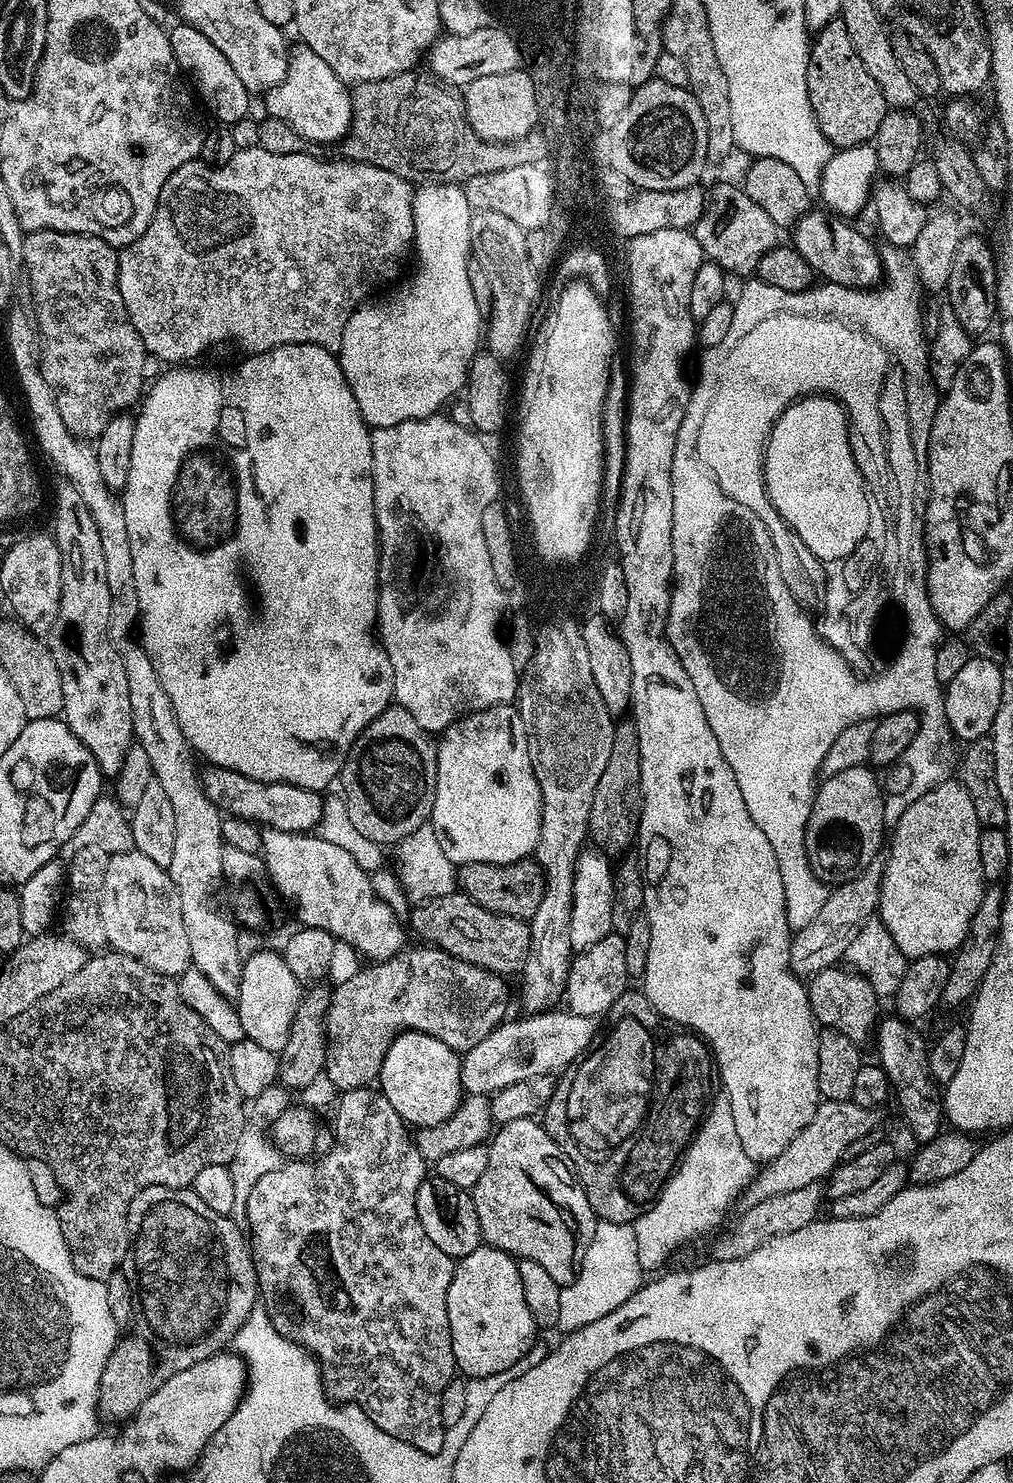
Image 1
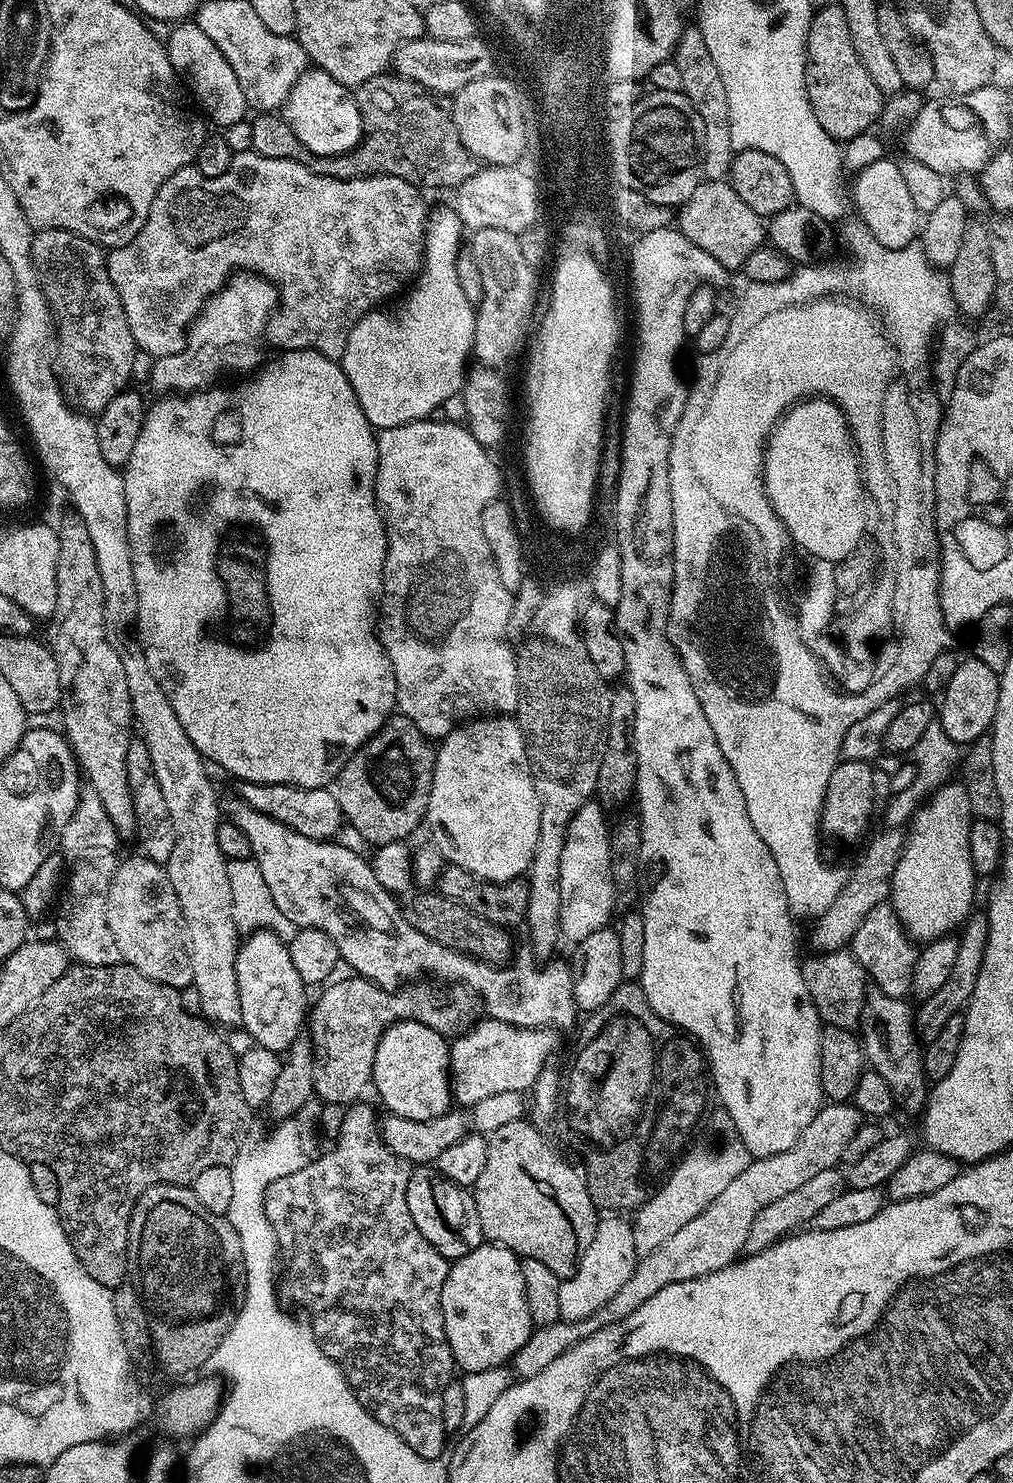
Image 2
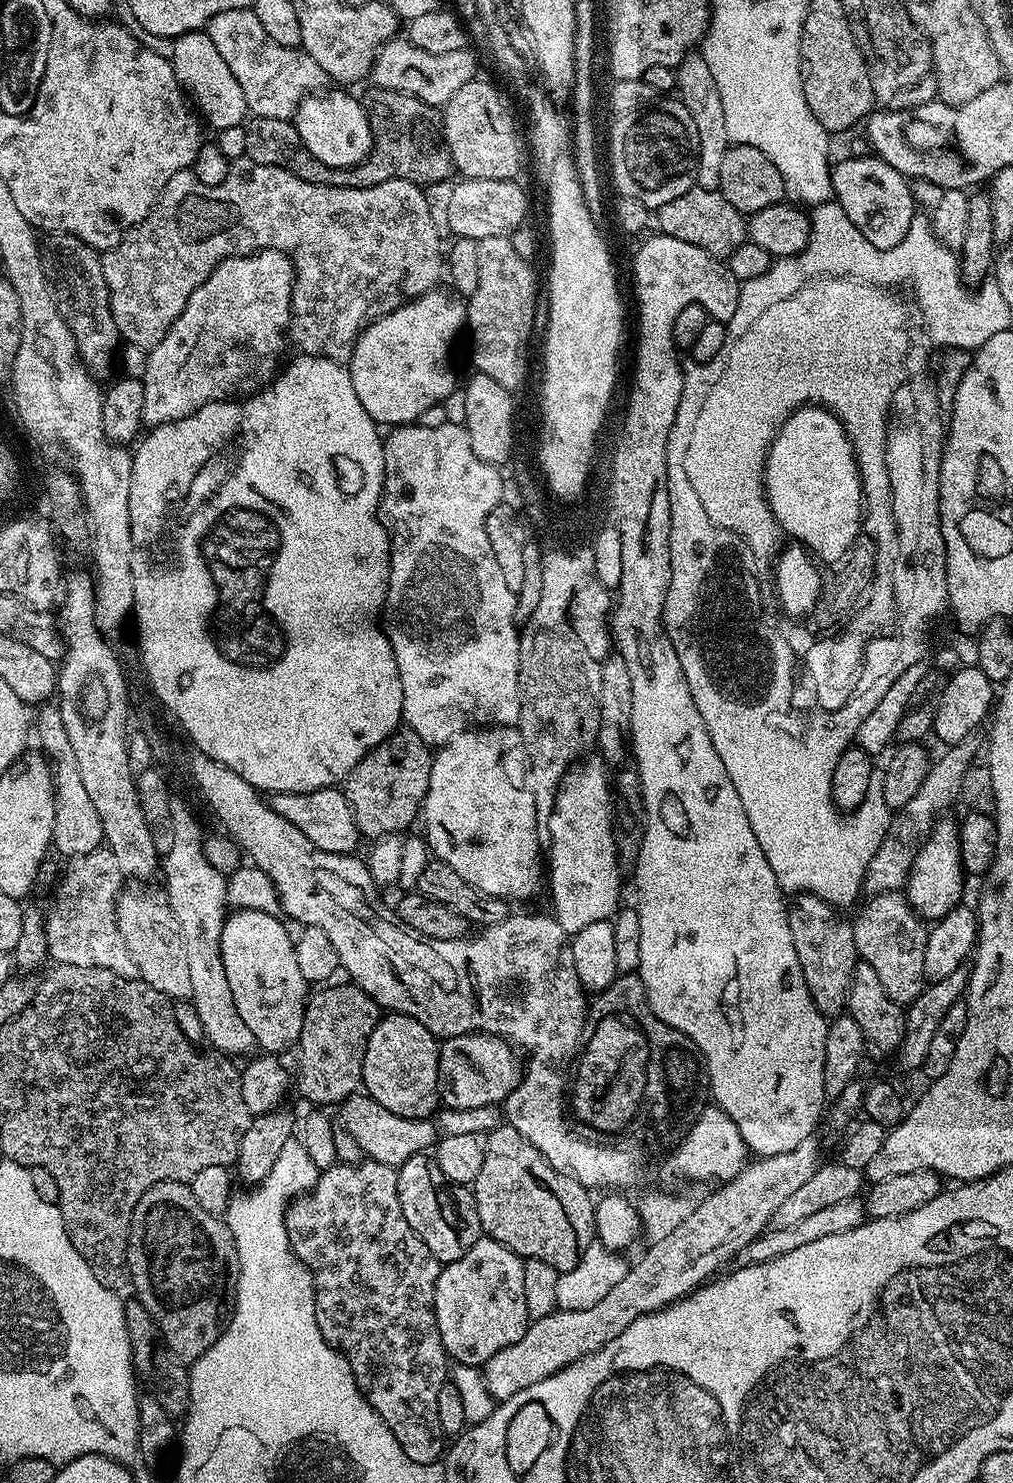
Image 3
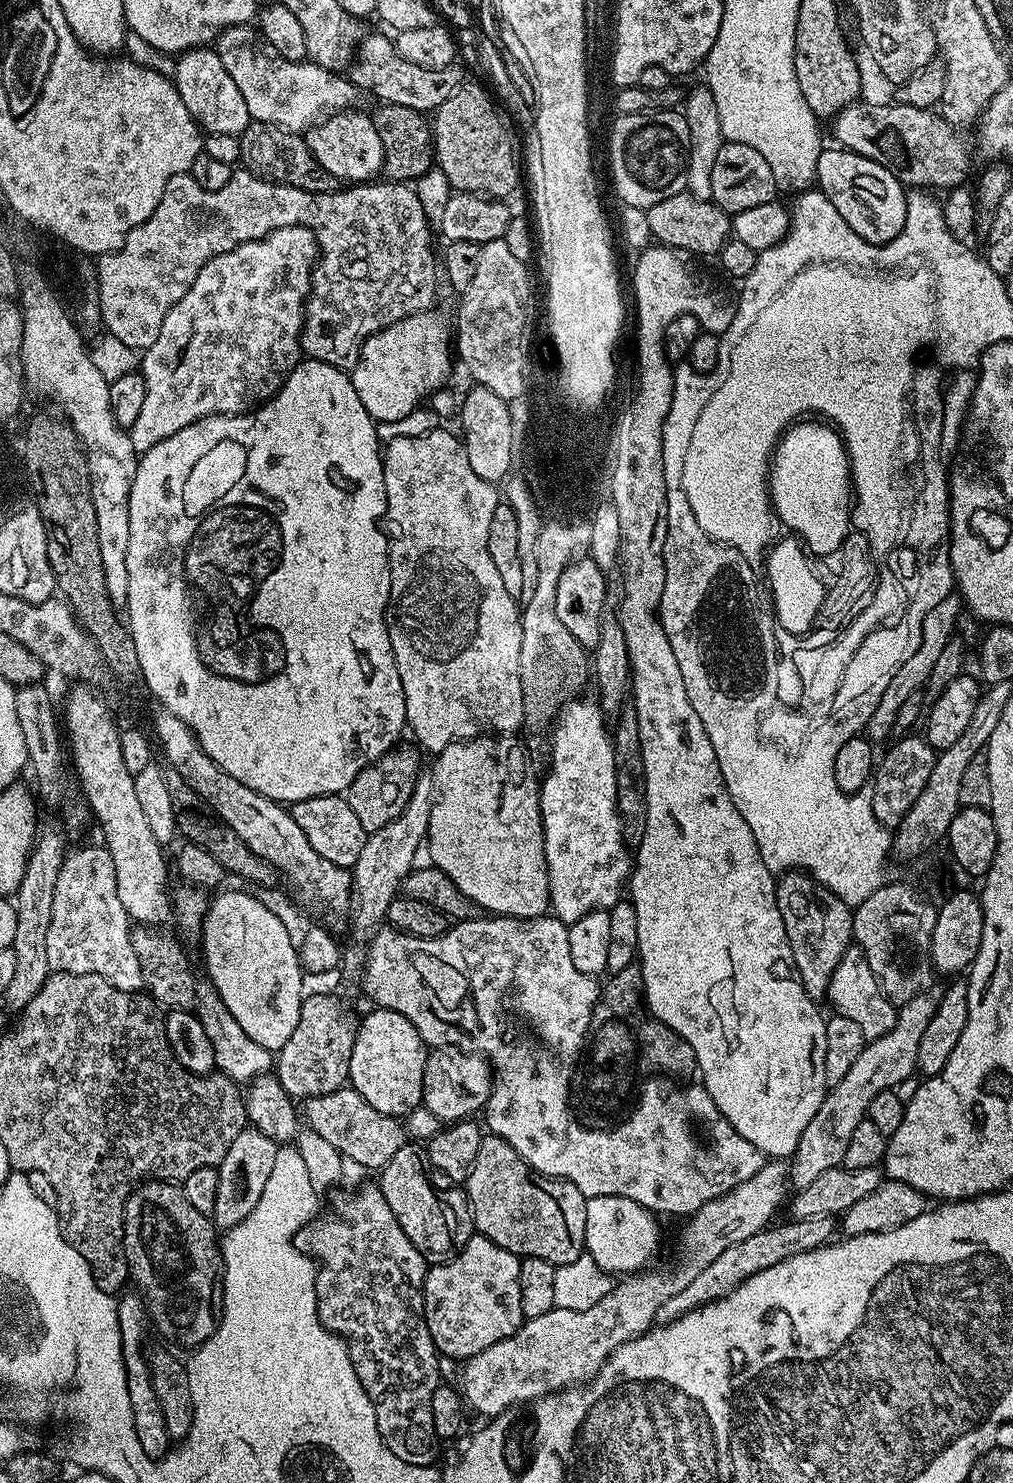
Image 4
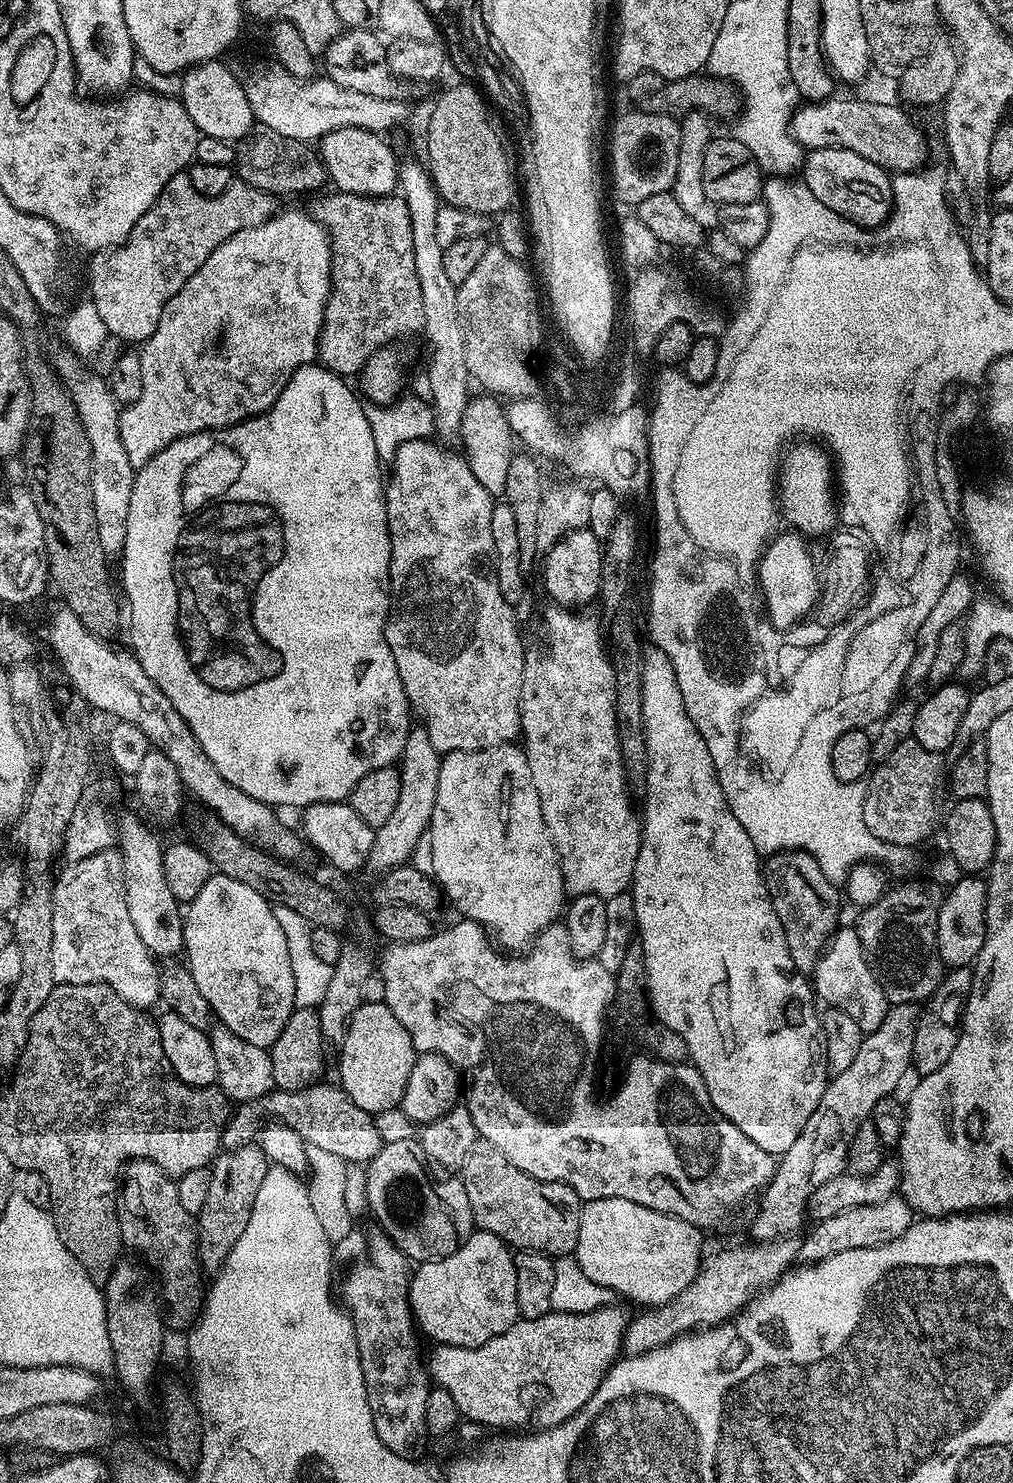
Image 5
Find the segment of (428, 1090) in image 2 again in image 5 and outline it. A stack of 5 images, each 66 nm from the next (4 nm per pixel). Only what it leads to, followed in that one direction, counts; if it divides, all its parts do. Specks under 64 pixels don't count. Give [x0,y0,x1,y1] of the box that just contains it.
[338,1002,418,1114]

